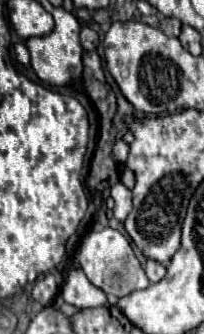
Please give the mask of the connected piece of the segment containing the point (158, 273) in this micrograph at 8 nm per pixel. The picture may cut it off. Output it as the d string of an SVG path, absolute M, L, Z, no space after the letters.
M147 259L147 265L145 265L145 273L149 277L149 281L161 281L165 277L165 265L159 263L159 261L153 261L153 259Z

